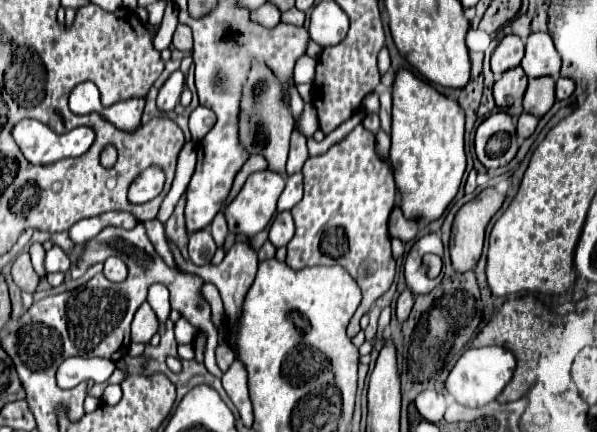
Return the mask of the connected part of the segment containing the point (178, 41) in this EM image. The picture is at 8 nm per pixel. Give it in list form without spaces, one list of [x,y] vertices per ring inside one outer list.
[[[183,24],[177,26],[175,36],[173,36],[173,46],[177,50],[181,50],[181,52],[191,52],[191,48],[193,48],[193,34],[191,34],[189,26],[183,26]]]

